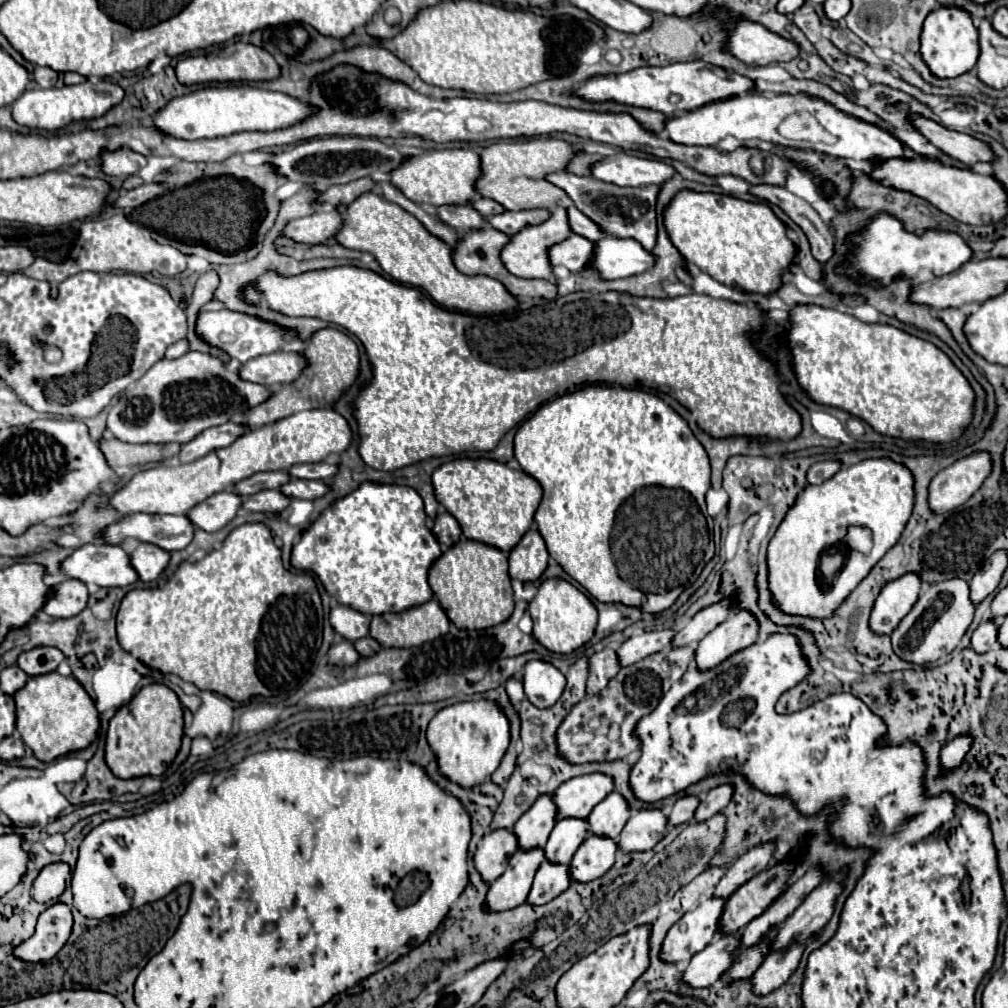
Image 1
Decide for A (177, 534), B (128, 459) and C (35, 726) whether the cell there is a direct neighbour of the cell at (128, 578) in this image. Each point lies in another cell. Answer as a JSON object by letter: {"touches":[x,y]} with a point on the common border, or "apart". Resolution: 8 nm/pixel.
{"A":{"touches":[111,544]},"B":"apart","C":"apart"}

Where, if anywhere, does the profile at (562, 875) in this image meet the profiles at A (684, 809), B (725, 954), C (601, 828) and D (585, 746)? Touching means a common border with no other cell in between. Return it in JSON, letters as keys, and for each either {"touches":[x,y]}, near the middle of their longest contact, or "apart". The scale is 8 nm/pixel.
{"A":"apart","B":"apart","C":"apart","D":"apart"}

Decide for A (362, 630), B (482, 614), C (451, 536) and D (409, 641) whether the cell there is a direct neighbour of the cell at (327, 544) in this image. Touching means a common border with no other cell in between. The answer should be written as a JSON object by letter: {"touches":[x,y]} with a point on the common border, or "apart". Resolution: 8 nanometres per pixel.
{"A":{"touches":[354,609]},"B":{"touches":[428,572]},"C":{"touches":[436,538]},"D":{"touches":[404,610]}}

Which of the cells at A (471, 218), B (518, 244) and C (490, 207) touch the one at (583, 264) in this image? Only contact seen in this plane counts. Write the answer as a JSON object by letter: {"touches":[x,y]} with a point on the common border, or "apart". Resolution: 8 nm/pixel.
{"A":"apart","B":{"touches":[554,245]},"C":"apart"}

